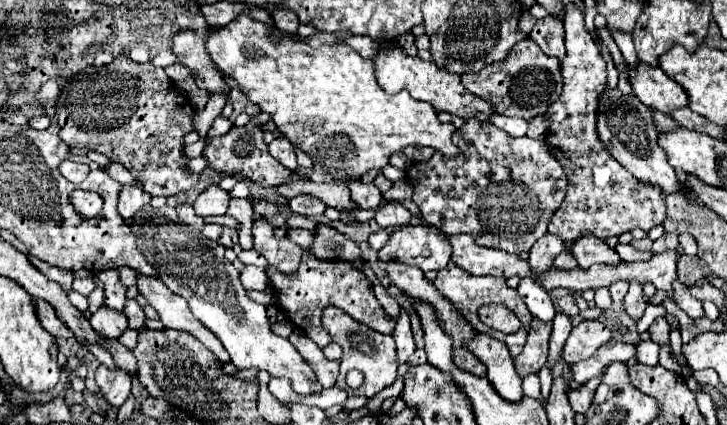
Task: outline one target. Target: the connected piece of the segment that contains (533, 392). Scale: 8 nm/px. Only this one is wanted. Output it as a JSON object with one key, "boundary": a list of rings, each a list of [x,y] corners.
{"boundary":[[[530,374],[530,376],[524,378],[524,394],[530,396],[530,398],[540,400],[542,404],[546,404],[544,396],[540,394],[540,380],[538,380],[538,374]]]}

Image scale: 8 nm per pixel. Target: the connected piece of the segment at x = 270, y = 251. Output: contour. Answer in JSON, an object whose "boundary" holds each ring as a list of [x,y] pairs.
{"boundary":[[[262,220],[254,222],[254,248],[268,260],[270,266],[286,274],[298,268],[298,260],[302,256],[302,250],[288,238],[274,238],[274,228]]]}

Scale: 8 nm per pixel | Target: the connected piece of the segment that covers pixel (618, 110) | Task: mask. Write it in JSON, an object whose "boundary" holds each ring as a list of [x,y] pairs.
{"boundary":[[[604,88],[600,104],[598,104],[598,118],[596,118],[596,132],[606,150],[638,180],[646,180],[648,184],[658,184],[666,194],[678,194],[684,196],[682,184],[676,178],[674,168],[666,164],[666,152],[658,148],[654,130],[654,110],[644,106],[634,94],[626,96],[618,88],[610,90]]]}

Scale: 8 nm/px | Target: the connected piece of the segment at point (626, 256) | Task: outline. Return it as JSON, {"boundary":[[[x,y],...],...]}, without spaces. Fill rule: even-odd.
{"boundary":[[[618,243],[615,250],[618,252],[621,260],[627,262],[648,261],[650,258],[652,258],[652,256],[654,256],[650,251],[638,251],[630,244],[624,245]]]}

